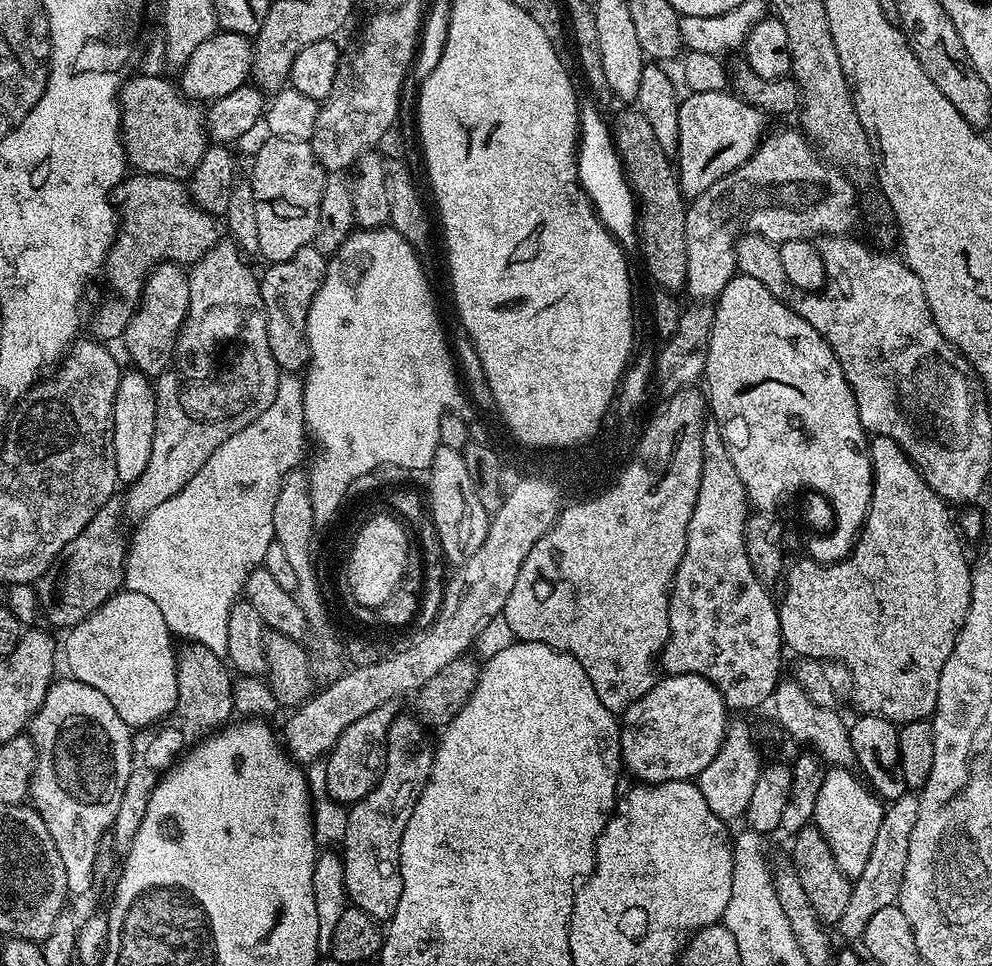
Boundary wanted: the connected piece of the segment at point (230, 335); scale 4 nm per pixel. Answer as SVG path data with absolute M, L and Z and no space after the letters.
M220 240L189 269L190 306L187 307L187 318L176 338L172 364L154 382L155 426L150 462L146 464L142 476L127 487L127 494L122 498L127 521L144 520L151 510L178 494L226 438L249 425L274 402L282 373L270 351L259 279L242 259L243 253L233 241Z

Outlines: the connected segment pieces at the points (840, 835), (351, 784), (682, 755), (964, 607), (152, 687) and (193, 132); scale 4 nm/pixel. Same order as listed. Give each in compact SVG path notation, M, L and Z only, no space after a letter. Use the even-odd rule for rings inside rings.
M829 767L824 774L822 790L818 790L818 802L814 806L812 824L826 838L838 870L854 881L866 861L870 859L870 850L874 847L874 838L878 834L878 825L882 822L885 805L871 787L852 768Z
M389 702L370 710L366 718L350 722L338 738L338 742L326 756L326 786L333 800L345 806L351 806L366 798L384 773L386 750L388 749L388 731L398 715L395 703Z
M698 674L665 675L657 679L655 686L634 706L630 706L619 717L620 726L620 759L623 767L633 776L633 781L642 784L661 784L662 782L678 782L699 777L710 762L718 754L724 744L724 736L728 733L730 709L725 704L722 694L706 678Z
M873 435L868 445L868 453L872 459L872 497L868 507L868 517L864 526L856 537L851 553L843 560L834 564L819 564L817 560L805 558L800 560L792 569L787 569L783 577L784 593L778 596L778 611L780 613L780 638L789 649L792 648L800 658L829 662L828 660L841 660L848 667L852 675L852 704L857 713L866 716L881 716L891 720L893 724L909 724L915 720L928 720L936 710L938 702L938 682L942 678L942 666L946 666L946 658L954 650L958 642L958 634L966 622L966 614L970 610L970 590L972 589L972 564L970 556L964 553L965 541L954 519L951 507L922 479L920 473L912 466L911 458L904 453L902 446L894 442L894 438Z
M121 589L108 599L94 614L87 616L72 628L67 629L65 640L62 640L62 656L68 659L71 679L81 680L94 690L102 690L106 698L122 714L128 714L135 700L168 700L174 702L178 698L178 678L176 658L177 649L172 649L174 637L166 626L166 618L162 618L162 610L146 594L138 591Z
M137 74L120 85L120 139L124 141L124 155L137 173L145 176L169 176L187 181L202 162L204 151L210 147L206 131L206 116L199 103L193 102L175 83L163 75Z

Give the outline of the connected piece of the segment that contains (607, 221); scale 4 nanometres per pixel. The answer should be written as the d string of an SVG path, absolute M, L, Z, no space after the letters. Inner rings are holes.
M593 97L579 99L580 138L577 141L576 165L579 182L605 228L626 252L638 248L637 199L626 177L622 161L612 139L611 127Z

